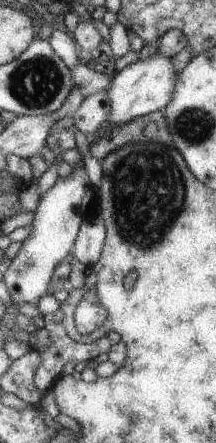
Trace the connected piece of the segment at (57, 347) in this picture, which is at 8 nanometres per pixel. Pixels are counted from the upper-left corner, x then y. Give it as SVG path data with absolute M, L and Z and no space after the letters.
M62 307L45 315L42 322L51 342L49 342L49 348L41 352L43 366L37 369L35 376L35 386L39 388L41 394L47 394L57 384L69 362L89 362L101 354L108 354L112 349L111 340L107 337L89 344L75 342L65 328Z

